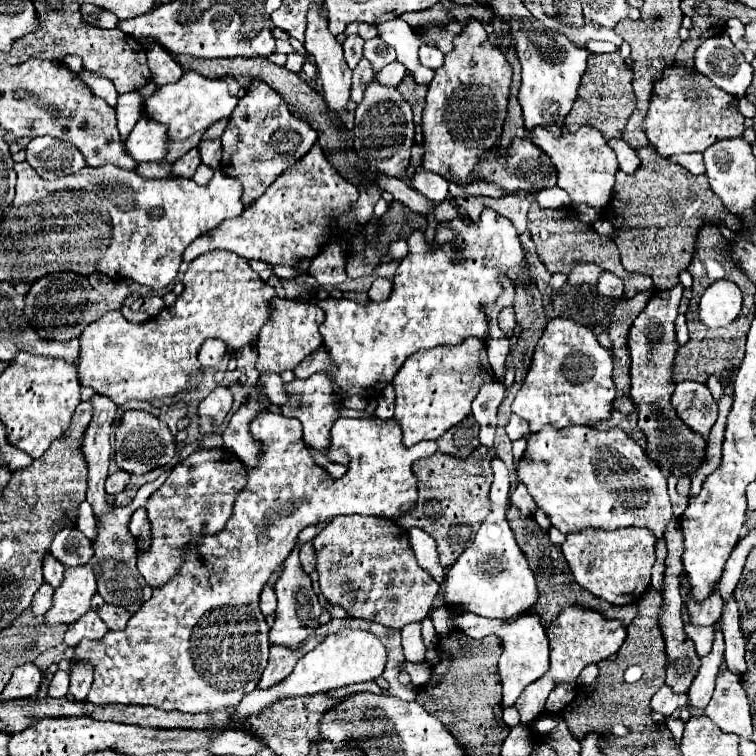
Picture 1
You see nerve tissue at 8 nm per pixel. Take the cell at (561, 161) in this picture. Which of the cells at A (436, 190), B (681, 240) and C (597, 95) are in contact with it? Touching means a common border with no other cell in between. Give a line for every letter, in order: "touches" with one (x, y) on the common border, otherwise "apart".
A: apart
B: touches (612, 190)
C: touches (587, 125)

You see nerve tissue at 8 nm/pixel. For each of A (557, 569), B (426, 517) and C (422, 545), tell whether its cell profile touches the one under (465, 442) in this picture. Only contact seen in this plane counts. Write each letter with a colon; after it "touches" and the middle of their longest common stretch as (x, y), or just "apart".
A: apart
B: touches (457, 455)
C: apart

